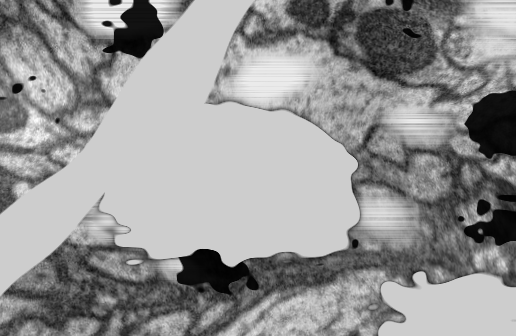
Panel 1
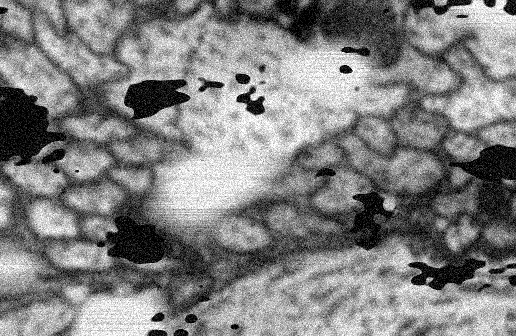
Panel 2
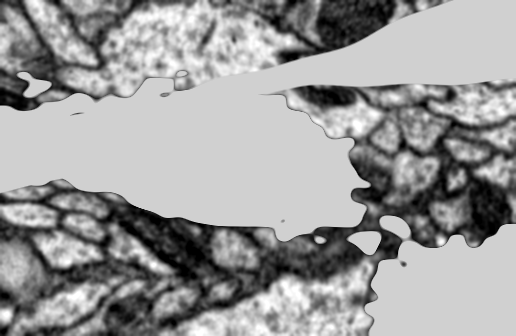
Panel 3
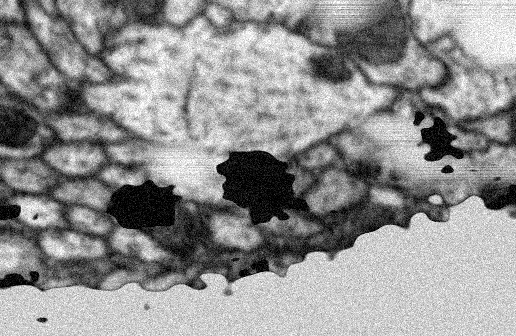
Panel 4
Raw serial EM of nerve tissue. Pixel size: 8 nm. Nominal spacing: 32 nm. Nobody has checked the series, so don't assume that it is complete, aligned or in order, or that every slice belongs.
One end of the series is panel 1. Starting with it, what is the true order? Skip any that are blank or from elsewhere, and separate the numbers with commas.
1, 2, 4, 3

